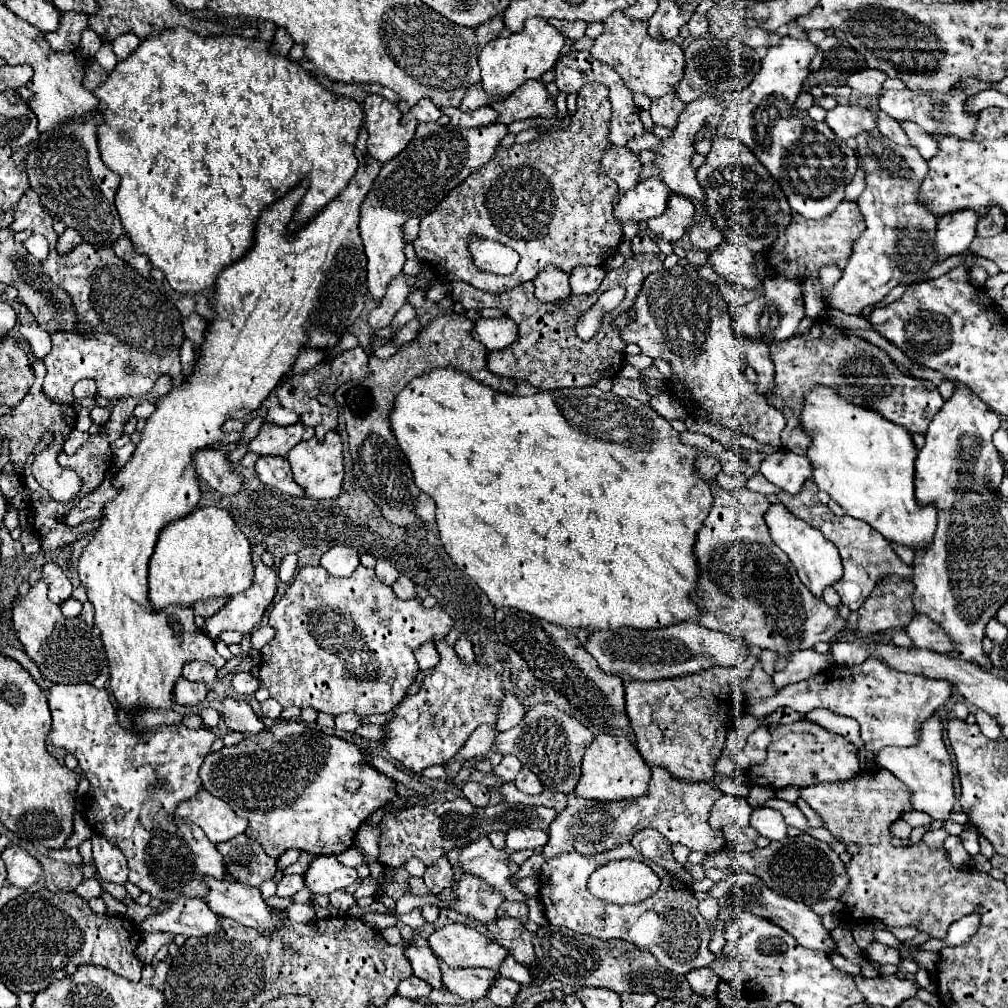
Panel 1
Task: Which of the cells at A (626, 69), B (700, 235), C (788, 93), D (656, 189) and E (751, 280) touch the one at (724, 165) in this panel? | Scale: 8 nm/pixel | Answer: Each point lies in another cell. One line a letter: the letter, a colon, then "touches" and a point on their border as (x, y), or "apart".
A: apart
B: touches (716, 225)
C: touches (768, 171)
D: apart
E: touches (744, 245)

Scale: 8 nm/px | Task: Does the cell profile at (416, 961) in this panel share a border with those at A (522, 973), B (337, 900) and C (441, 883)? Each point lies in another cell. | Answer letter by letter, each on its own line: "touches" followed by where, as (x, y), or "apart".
A: apart
B: apart
C: apart

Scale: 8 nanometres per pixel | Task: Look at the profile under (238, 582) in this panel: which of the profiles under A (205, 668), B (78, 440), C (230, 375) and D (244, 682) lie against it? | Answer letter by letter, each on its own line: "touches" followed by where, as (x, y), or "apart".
A: apart
B: apart
C: touches (149, 561)
D: apart

